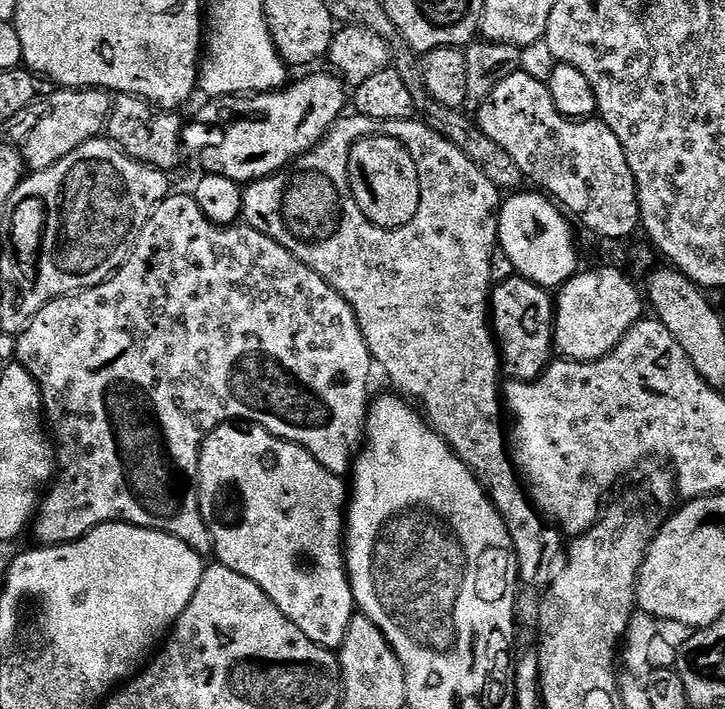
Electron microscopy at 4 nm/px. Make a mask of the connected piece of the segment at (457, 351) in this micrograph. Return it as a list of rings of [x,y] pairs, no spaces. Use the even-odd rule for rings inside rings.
[[[352,114],[352,117],[350,116],[351,115],[341,119],[311,152],[307,152],[307,154],[301,156],[299,160],[293,160],[292,163],[282,169],[281,172],[275,172],[273,176],[265,176],[263,180],[251,181],[251,183],[243,189],[243,223],[249,228],[253,228],[259,232],[265,232],[270,238],[274,238],[276,242],[286,246],[286,248],[297,256],[299,260],[303,261],[304,264],[313,268],[313,270],[356,311],[358,326],[362,330],[362,334],[366,338],[367,343],[378,342],[378,350],[400,354],[400,356],[394,356],[394,358],[396,358],[394,364],[418,362],[418,364],[420,364],[420,378],[422,378],[422,372],[424,372],[424,378],[432,376],[432,380],[436,380],[436,394],[442,394],[440,400],[442,400],[444,406],[448,408],[448,410],[446,410],[446,430],[448,430],[448,433],[446,433],[443,438],[452,448],[453,452],[476,473],[477,480],[479,480],[490,493],[492,503],[495,504],[500,512],[501,518],[504,519],[505,524],[507,524],[508,533],[512,535],[512,551],[519,566],[521,579],[525,583],[527,583],[527,581],[532,582],[539,576],[550,550],[560,549],[561,551],[564,546],[564,541],[562,542],[563,535],[557,531],[555,527],[552,527],[553,529],[548,528],[549,521],[534,507],[533,501],[530,499],[529,493],[526,491],[525,485],[518,475],[518,469],[515,463],[510,459],[510,444],[506,439],[506,424],[504,432],[504,424],[500,421],[500,412],[502,416],[500,356],[502,357],[502,352],[498,347],[498,340],[494,335],[493,325],[490,323],[490,293],[494,288],[494,283],[492,284],[492,255],[498,252],[498,233],[500,230],[499,214],[502,207],[501,189],[496,188],[494,182],[490,182],[490,178],[486,178],[486,174],[482,174],[480,167],[478,167],[458,145],[447,140],[443,132],[435,130],[430,123],[425,122],[423,119],[375,120],[369,116],[363,117],[359,114]],[[386,128],[394,128],[394,132],[400,134],[400,138],[412,146],[412,152],[414,152],[414,156],[416,156],[416,160],[418,160],[418,166],[420,166],[422,170],[434,168],[434,174],[438,174],[438,172],[444,174],[444,178],[442,178],[442,176],[434,176],[434,180],[428,180],[428,216],[420,216],[422,212],[416,208],[412,208],[412,202],[408,202],[408,211],[392,208],[392,202],[390,202],[390,208],[388,208],[388,202],[384,202],[384,192],[380,192],[380,194],[382,194],[382,206],[366,206],[364,195],[356,194],[354,174],[348,174],[348,172],[346,172],[346,156],[348,156],[348,152],[354,150],[352,142],[358,140],[358,138],[362,138],[362,152],[370,150],[370,146],[372,146],[372,150],[376,152],[376,154],[374,154],[374,166],[368,166],[368,164],[362,162],[362,172],[364,172],[364,176],[360,174],[358,180],[360,180],[360,184],[362,184],[362,182],[366,182],[366,178],[370,178],[370,182],[372,182],[372,178],[374,178],[374,188],[378,188],[378,160],[386,160],[386,138],[384,138],[384,136],[378,136],[378,134],[371,134],[371,132],[386,132]]]

